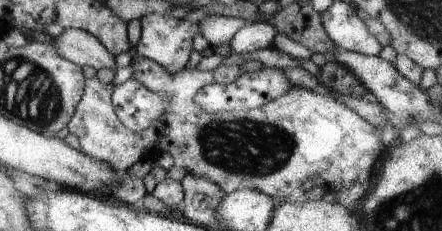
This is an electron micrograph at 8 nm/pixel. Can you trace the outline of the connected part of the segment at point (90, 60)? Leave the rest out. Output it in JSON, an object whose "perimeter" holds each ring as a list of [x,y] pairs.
{"perimeter":[[[66,28],[61,36],[55,38],[58,53],[80,67],[117,70],[115,55],[92,34],[79,29]]]}

